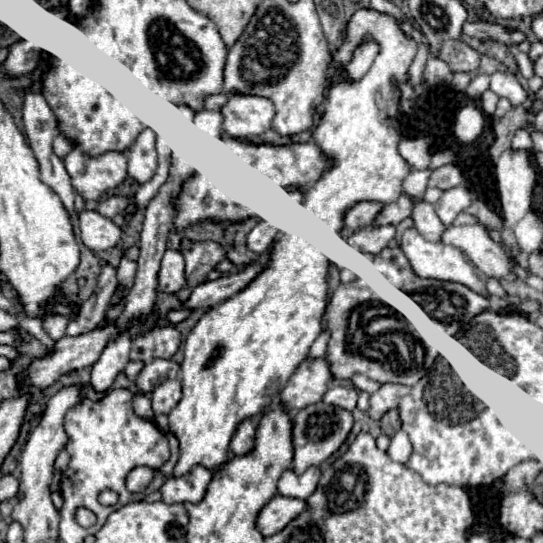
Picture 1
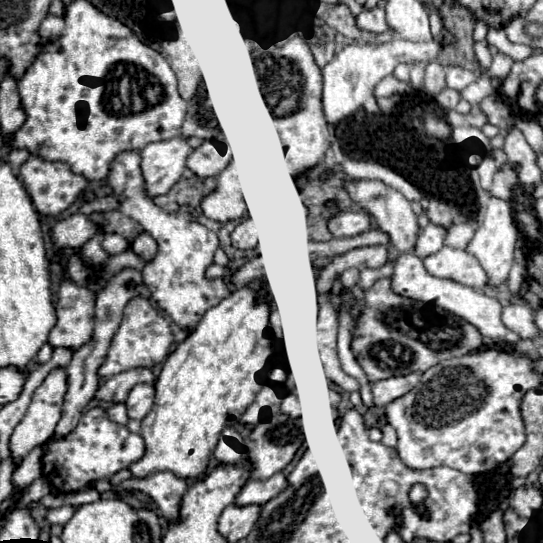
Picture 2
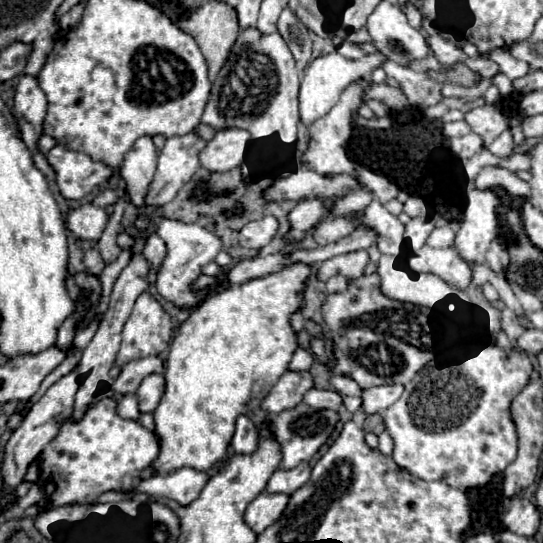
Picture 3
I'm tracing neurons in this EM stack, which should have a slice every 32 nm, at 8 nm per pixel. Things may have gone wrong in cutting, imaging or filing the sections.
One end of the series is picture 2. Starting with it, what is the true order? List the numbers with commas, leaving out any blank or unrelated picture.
2, 3, 1

